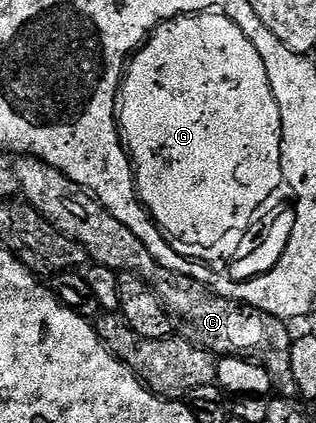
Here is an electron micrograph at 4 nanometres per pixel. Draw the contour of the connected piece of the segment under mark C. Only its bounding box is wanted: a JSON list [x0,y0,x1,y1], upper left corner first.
[16,156,298,400]

